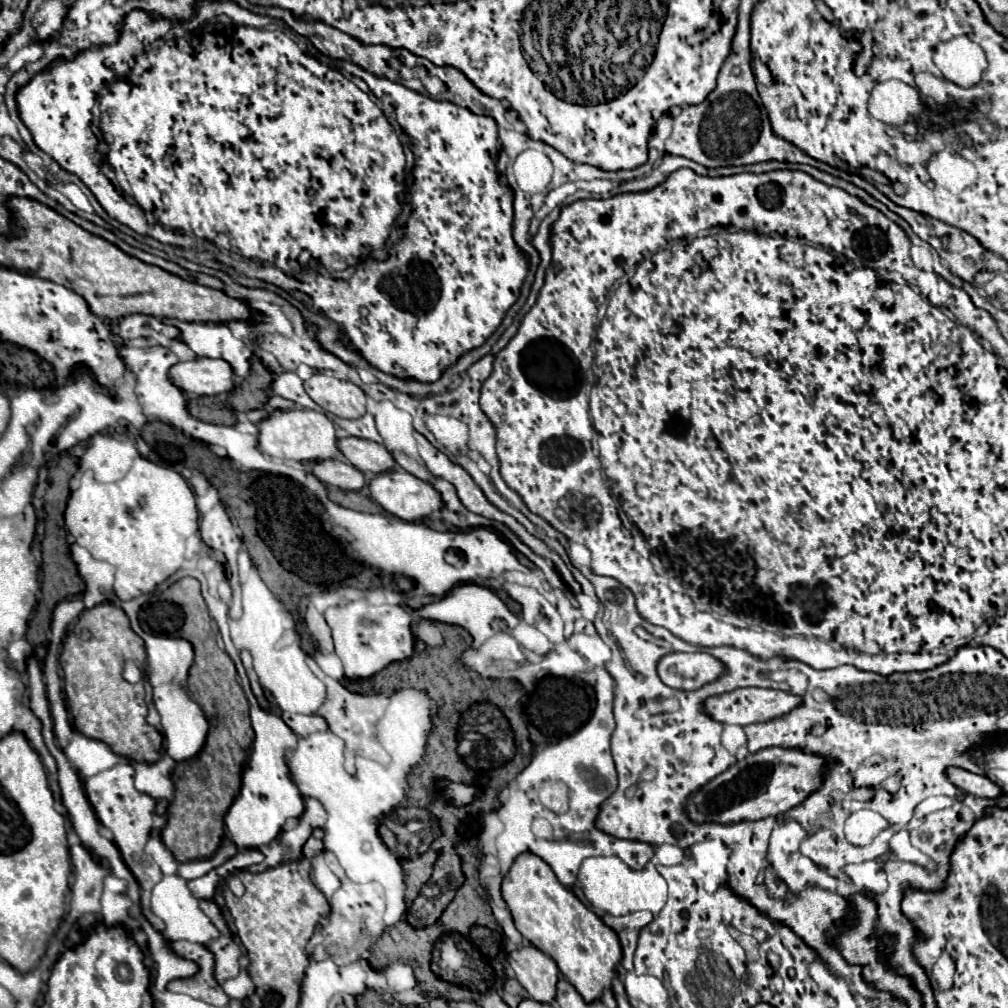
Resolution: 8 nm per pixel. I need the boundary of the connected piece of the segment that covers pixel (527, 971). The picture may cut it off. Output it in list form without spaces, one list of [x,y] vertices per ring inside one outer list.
[[[524,945],[508,955],[508,963],[526,993],[542,1003],[552,1003],[556,997],[558,967],[554,959],[544,955],[534,945]]]

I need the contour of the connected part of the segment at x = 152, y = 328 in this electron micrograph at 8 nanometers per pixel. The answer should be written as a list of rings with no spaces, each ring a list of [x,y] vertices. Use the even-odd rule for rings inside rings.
[[[128,315],[128,317],[120,319],[120,323],[116,327],[116,335],[124,341],[136,339],[136,337],[152,337],[160,345],[168,347],[170,341],[174,341],[176,335],[180,335],[180,331],[176,331],[176,327],[172,327],[172,325],[164,325],[156,317]]]

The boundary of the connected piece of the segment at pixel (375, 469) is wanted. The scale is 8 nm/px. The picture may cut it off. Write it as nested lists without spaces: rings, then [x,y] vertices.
[[[344,435],[344,437],[338,437],[336,447],[342,453],[342,457],[346,457],[346,461],[358,471],[362,471],[366,477],[372,477],[380,471],[388,471],[396,465],[392,463],[392,455],[384,445],[368,439]]]

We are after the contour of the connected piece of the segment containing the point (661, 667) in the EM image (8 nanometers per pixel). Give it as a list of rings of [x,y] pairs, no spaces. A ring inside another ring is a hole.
[[[668,653],[658,661],[658,677],[674,689],[692,691],[716,681],[724,665],[708,653]]]

